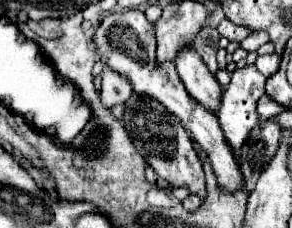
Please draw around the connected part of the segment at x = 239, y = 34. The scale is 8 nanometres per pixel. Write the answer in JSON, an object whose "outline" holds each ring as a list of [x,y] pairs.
{"outline":[[[222,20],[222,24],[218,26],[218,32],[220,32],[221,37],[225,37],[229,42],[242,42],[249,34],[250,30],[248,28],[242,28],[242,26],[236,26],[232,24],[230,20]]]}

